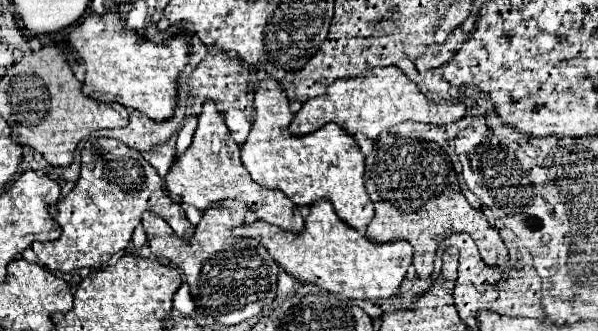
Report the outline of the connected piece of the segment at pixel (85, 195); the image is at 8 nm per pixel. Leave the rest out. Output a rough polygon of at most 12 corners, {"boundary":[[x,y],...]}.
{"boundary":[[91,139],[61,237],[31,247],[49,271],[107,265],[145,211],[195,227],[143,155]]}

